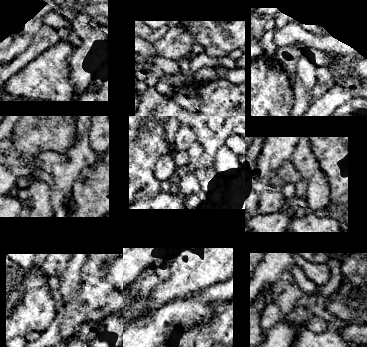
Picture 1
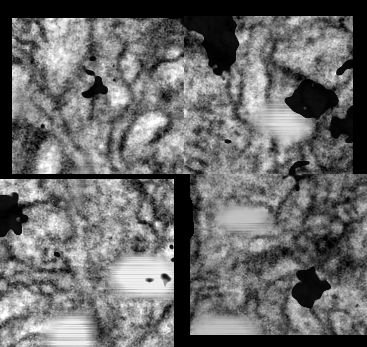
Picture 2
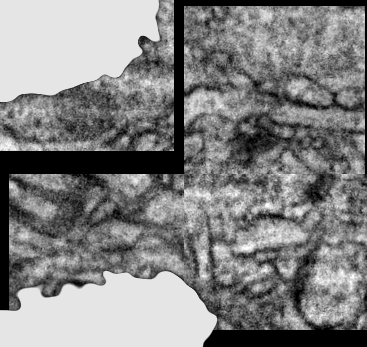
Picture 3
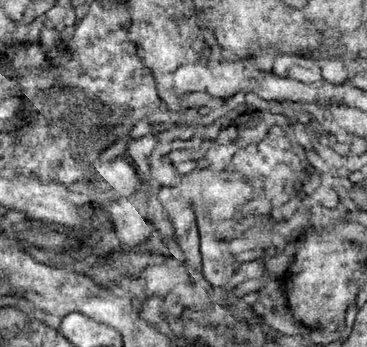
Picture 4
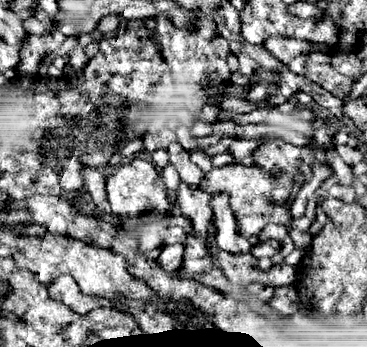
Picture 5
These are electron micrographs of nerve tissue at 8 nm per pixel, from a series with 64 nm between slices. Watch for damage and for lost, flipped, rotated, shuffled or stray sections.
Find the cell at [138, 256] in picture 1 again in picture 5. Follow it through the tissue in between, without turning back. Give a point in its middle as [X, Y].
[136, 190]

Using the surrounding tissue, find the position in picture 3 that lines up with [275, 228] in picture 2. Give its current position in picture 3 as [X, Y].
[278, 71]

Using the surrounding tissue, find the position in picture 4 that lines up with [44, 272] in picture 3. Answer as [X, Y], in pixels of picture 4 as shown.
[51, 304]

